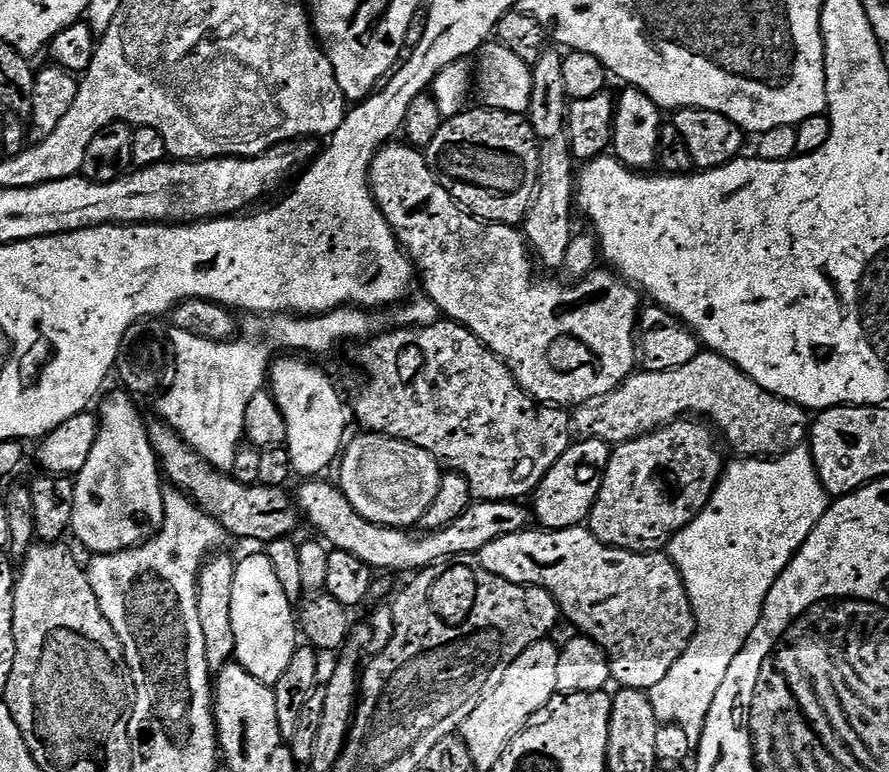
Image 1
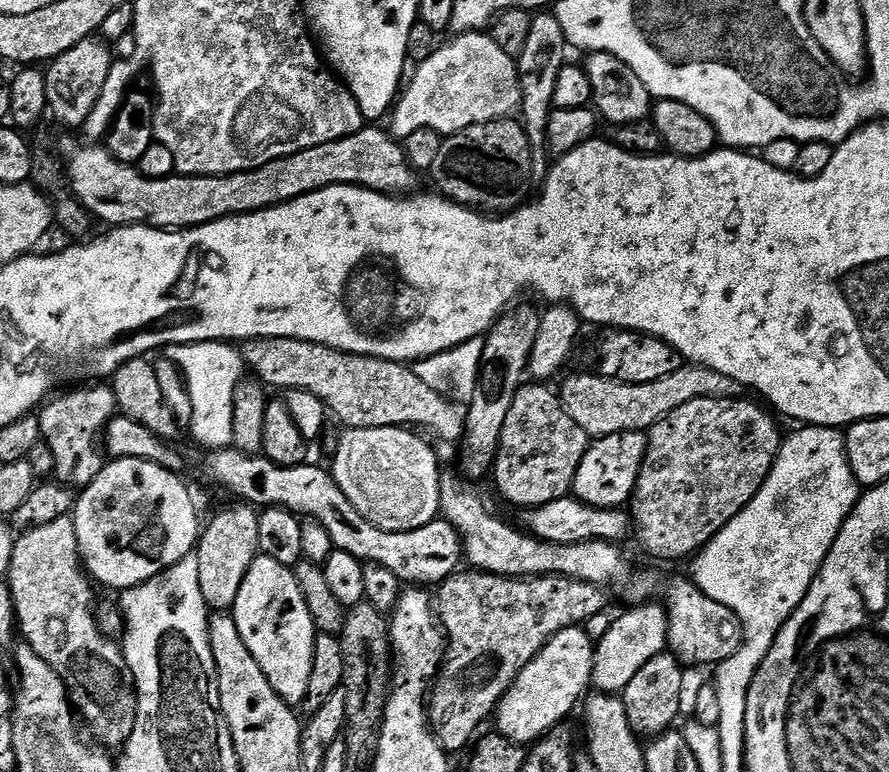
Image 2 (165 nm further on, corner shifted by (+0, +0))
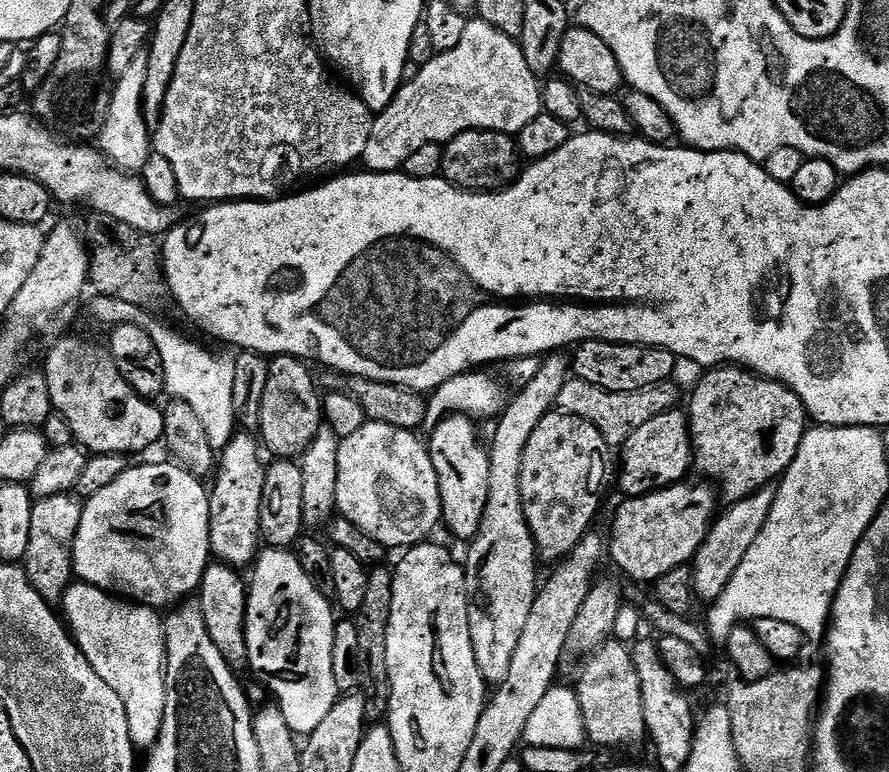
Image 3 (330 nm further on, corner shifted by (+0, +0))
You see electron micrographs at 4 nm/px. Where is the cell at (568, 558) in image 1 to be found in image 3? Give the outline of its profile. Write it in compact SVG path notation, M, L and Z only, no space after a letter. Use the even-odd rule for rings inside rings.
M449 415L430 433L428 453L432 456L434 470L440 487L440 514L443 527L449 528L458 539L471 542L478 534L486 510L490 462L488 448L480 445L477 426L470 416Z

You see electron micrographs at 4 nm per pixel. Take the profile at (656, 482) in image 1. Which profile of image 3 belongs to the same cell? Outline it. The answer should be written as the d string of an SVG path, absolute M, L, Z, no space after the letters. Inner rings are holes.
M717 366L703 373L686 407L688 435L692 438L695 471L700 471L725 496L728 504L737 504L758 490L777 481L794 462L806 431L804 404L778 380L757 376L743 366Z

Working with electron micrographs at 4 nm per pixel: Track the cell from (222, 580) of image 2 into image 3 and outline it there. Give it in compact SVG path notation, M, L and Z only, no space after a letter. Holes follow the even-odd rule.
M237 431L219 453L218 467L214 472L216 485L211 485L208 498L211 555L237 570L247 569L262 548L259 508L262 506L266 464L260 461L261 441L253 433L252 436L248 432Z

